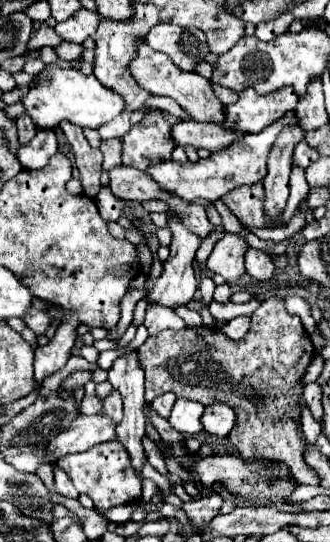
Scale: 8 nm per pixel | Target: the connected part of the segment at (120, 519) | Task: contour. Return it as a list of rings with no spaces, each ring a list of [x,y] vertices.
[[[121,505],[115,507],[111,513],[107,513],[107,519],[113,523],[127,523],[131,519],[131,513],[133,513],[133,505]]]

